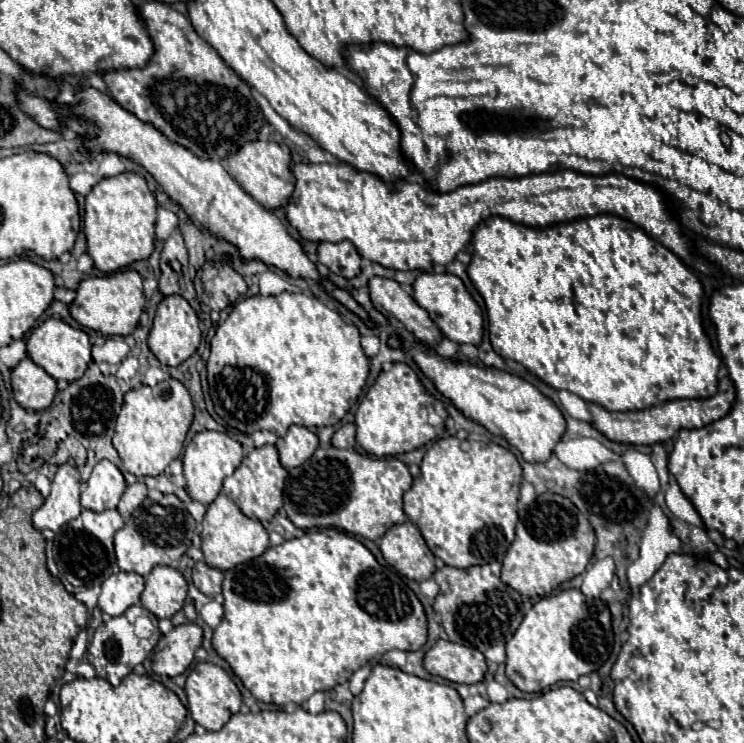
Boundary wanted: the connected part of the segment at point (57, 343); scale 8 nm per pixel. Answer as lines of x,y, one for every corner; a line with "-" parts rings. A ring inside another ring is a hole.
48,318
44,320
40,326
36,326
32,330
32,334
28,336
26,340
26,352
28,352
28,358
44,368
44,372
48,376
52,376
54,380
66,380
66,382
72,382
76,378
82,378
82,374
86,372
88,364
92,362
92,356
90,356
90,342
88,342
88,336
78,330
78,328
72,328
68,326
66,322
62,320
56,320
56,318

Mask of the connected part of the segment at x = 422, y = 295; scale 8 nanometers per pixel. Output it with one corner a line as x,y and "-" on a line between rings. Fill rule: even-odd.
422,272
414,284
414,300
418,302
420,308
428,310
430,318
434,320
434,324
440,328
440,332
458,342
458,344
474,344
478,346
482,342
482,332
484,332
484,320
482,320
482,312
478,308
478,304
474,302
474,298
466,292
462,280
454,274
430,274
430,272

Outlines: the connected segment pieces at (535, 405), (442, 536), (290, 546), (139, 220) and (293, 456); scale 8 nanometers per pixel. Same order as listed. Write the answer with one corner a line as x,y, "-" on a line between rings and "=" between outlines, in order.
408,348
408,354
424,372
424,376
434,382
436,390
444,394
468,420
484,426
490,434
508,440
510,446
520,450
526,462
546,462
550,458
554,444
566,430
566,422
556,404
538,388
520,376
498,368
458,362
416,348
=
456,436
440,438
424,454
420,462
420,476
414,478
410,490
404,494
404,512
416,524
434,556
454,568
468,568
476,564
500,562
514,540
518,522
518,490
522,482
522,468
516,456
494,442
472,442
470,450
460,448
=
322,528
322,530
316,530
316,532
306,532
300,538
284,540
280,546
270,546
258,558
252,558
244,564
238,564
236,568
226,570
224,572
224,584
222,584
222,596
224,596
224,618
214,628
212,646
214,646
216,654
230,664
232,672
242,680
244,688
250,690
250,694
260,702
272,702
272,704
278,704
278,706
284,706
288,702
302,704
304,700
308,700
318,690
330,690
336,684
344,684
360,666
364,666
372,658
382,656
382,654
386,654
394,648
404,650
404,652
420,650
426,642
428,624
426,624
424,608
422,608
420,600
416,598
416,594
406,586
402,576
398,576
396,570
390,568
390,566
380,566
376,562
376,558
372,556
372,552
362,542
358,542
354,536
350,536
346,532
340,532
336,528
=
122,172
112,178
102,178
90,190
84,204
86,252
90,254
94,268
110,274
132,262
148,258
154,252
156,210
154,194
140,174
=
294,424
288,428
288,432
282,438
278,438
276,448
282,466
294,468
304,464
314,454
314,450
318,448
318,436
308,428

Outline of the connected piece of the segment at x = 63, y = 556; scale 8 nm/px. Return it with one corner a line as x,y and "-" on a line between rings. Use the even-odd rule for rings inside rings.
82,510
82,514
76,520
64,524
54,538
54,562
60,574
72,586
86,586
86,588
92,588
104,582
110,574
116,574
118,564
114,556
112,538
122,526
124,520
116,510
104,510
104,512

